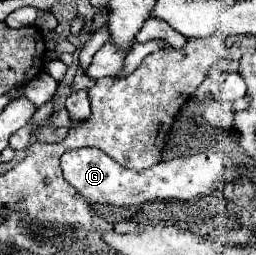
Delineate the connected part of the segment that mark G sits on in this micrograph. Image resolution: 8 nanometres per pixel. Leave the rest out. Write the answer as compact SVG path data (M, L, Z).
M73 149L61 157L61 169L65 181L75 187L91 203L111 203L117 207L123 205L141 205L155 199L179 199L191 201L205 197L211 191L211 183L217 183L225 173L225 161L209 151L191 157L175 157L161 161L145 171L131 171L109 159L103 151L93 149Z

